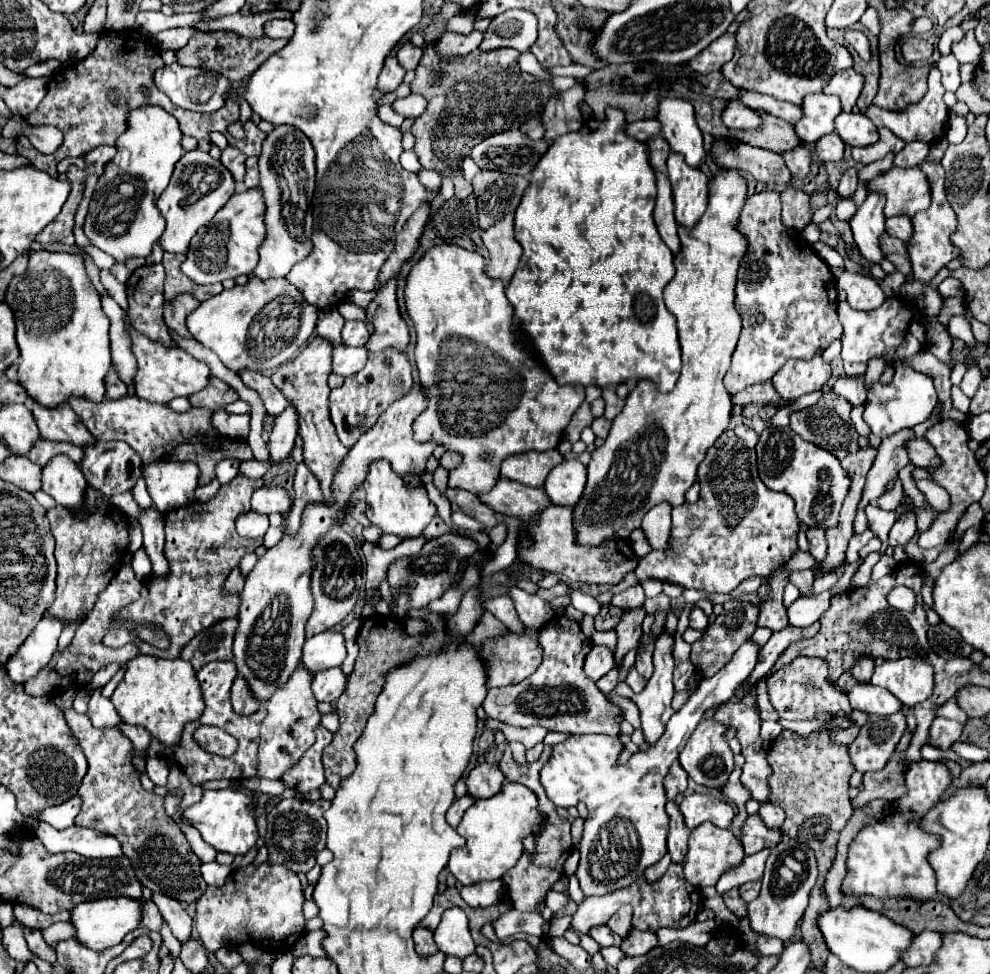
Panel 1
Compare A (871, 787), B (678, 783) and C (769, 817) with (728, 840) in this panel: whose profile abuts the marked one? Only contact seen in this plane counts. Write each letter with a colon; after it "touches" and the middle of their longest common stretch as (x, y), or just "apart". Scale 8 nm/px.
A: apart
B: apart
C: apart

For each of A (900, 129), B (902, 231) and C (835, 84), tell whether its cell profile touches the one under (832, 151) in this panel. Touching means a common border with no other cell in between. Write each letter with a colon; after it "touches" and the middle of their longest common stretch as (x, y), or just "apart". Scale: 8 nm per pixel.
A: apart
B: apart
C: apart

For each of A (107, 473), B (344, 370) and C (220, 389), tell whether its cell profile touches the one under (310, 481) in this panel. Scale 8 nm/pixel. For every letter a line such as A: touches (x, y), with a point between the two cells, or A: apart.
A: apart
B: apart
C: apart

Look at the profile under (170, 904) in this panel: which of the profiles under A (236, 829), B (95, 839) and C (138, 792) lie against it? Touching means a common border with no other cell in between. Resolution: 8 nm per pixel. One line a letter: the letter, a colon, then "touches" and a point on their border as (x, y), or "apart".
A: apart
B: apart
C: touches (168, 896)

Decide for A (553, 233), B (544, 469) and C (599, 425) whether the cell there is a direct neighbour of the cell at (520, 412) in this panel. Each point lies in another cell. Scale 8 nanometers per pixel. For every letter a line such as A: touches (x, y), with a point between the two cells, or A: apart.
A: touches (533, 349)
B: touches (522, 453)
C: apart

